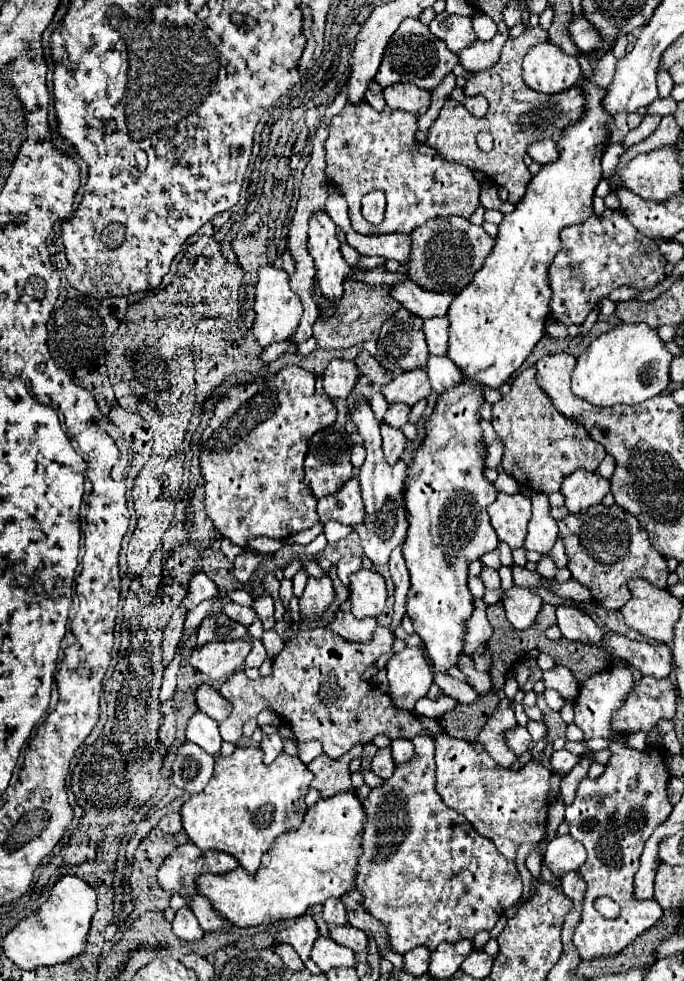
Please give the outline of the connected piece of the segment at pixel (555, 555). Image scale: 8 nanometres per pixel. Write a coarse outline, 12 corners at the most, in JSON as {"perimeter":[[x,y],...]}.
{"perimeter":[[562,539],[556,541],[550,557],[556,567],[566,567],[566,553]]}

